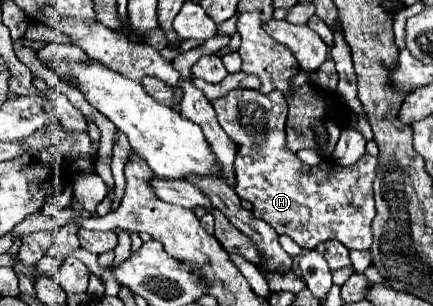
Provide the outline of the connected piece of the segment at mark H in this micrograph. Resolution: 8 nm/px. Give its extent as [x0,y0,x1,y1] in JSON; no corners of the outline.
[212,90,378,250]

